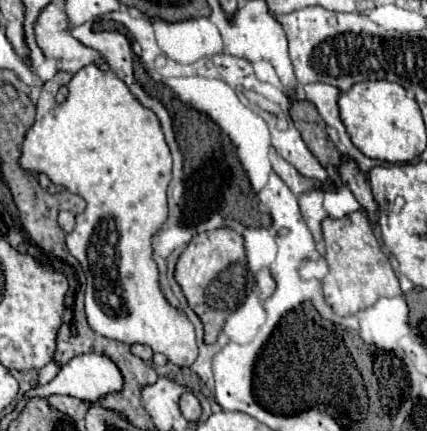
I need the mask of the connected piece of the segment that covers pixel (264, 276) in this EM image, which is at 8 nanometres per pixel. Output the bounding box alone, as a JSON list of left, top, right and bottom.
[256,270,274,300]

